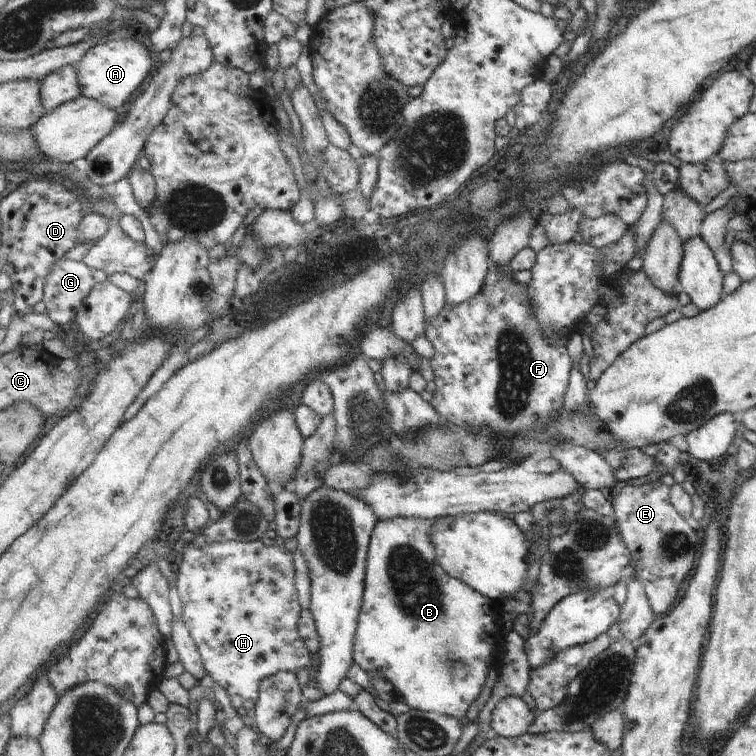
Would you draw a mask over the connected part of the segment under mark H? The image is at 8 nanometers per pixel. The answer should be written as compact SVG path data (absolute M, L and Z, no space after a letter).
M204 534L200 535L187 535L179 545L182 551L182 559L179 564L175 567L174 582L182 601L182 622L185 624L189 634L195 644L197 644L197 650L201 654L203 664L207 673L215 682L217 682L229 695L241 696L244 700L251 700L255 706L259 702L259 690L261 690L261 682L269 676L274 676L279 672L299 672L303 668L307 668L309 671L313 671L315 666L316 657L308 650L305 646L305 642L300 636L300 615L301 615L301 604L299 604L299 598L297 598L297 588L295 588L295 564L293 564L293 554L286 550L283 545L277 546L265 546L261 540L254 542L238 542L238 541L227 541L227 542L209 542L205 538Z

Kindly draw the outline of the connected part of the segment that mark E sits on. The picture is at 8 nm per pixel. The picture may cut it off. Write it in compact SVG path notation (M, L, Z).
M659 481L642 486L623 484L611 500L621 540L633 556L631 566L635 566L637 578L641 580L651 609L658 617L668 615L669 608L673 606L677 588L669 588L669 582L681 584L681 580L689 574L697 546L695 532L671 504L669 488Z

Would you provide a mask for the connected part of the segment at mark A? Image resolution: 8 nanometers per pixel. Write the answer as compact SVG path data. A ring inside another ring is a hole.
M121 34L112 37L106 43L93 46L79 62L76 70L79 72L79 81L82 97L96 99L98 102L123 110L123 104L135 94L135 90L147 80L153 70L153 58L145 44L137 40L137 35Z

